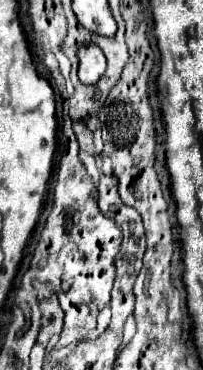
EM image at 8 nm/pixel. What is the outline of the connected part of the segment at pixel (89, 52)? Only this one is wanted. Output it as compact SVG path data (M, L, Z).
M87 45L79 49L79 79L83 85L97 85L107 71L105 55L99 47Z

